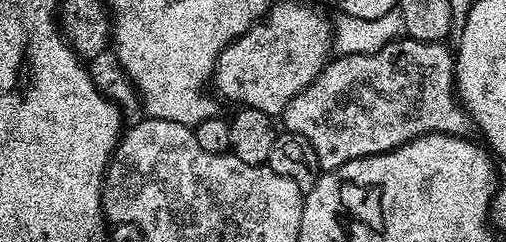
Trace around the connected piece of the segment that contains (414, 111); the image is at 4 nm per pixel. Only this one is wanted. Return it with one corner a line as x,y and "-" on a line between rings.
404,36
372,53
344,53
328,60
313,83
289,99
281,114
282,128
309,139
323,171
336,169
358,157
396,149
426,133
467,137
473,129
471,116
459,103
455,92
455,54
445,46
443,41
421,42

